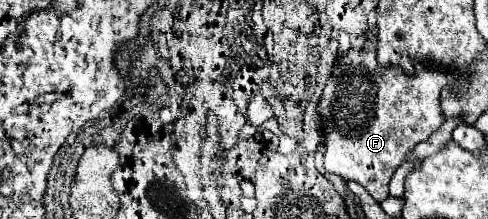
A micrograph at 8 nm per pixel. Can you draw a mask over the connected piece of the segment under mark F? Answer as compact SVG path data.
M375 25L367 27L363 39L367 39L363 47L351 49L333 65L331 79L319 101L319 115L325 121L323 127L329 129L325 169L341 175L347 181L361 183L371 193L371 197L381 203L383 199L389 197L389 181L395 169L405 161L407 153L411 153L415 145L427 141L429 135L441 127L443 117L439 93L445 87L445 77L441 77L441 73L433 73L427 69L421 69L423 73L421 75L417 73L417 77L405 77L401 69L381 69L375 59Z

